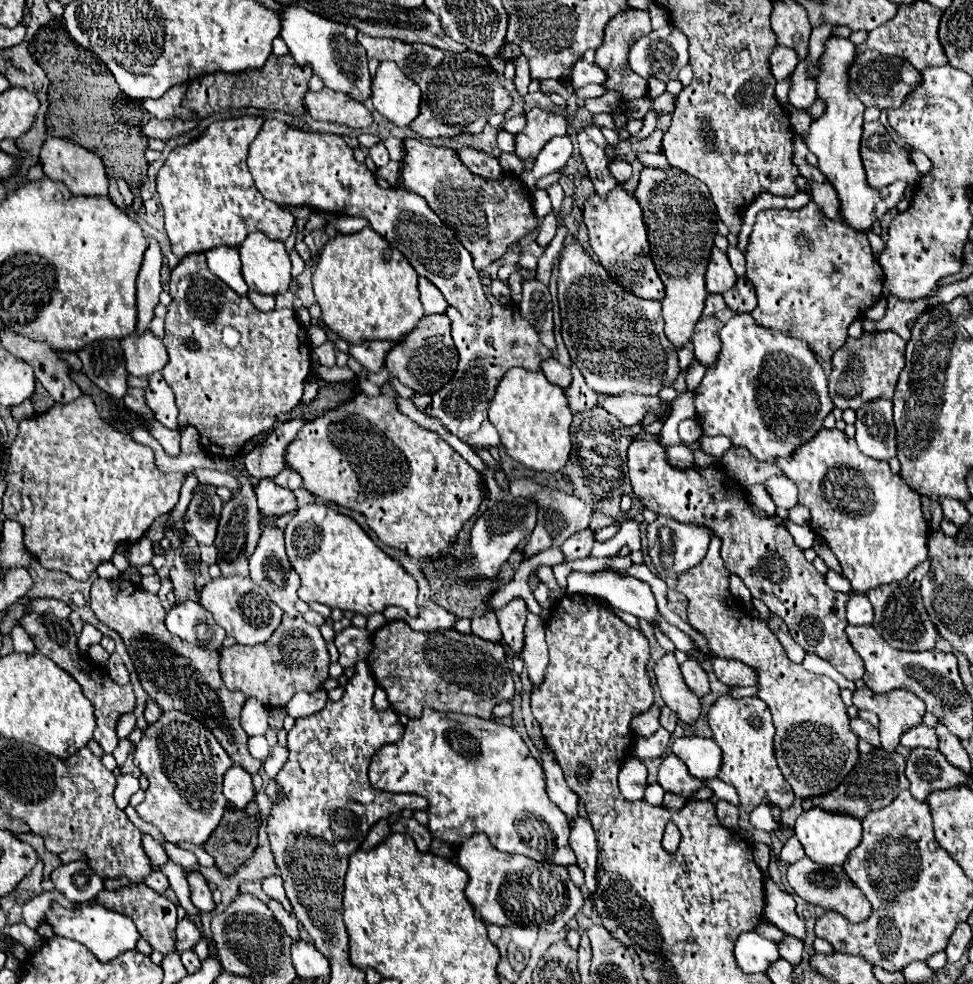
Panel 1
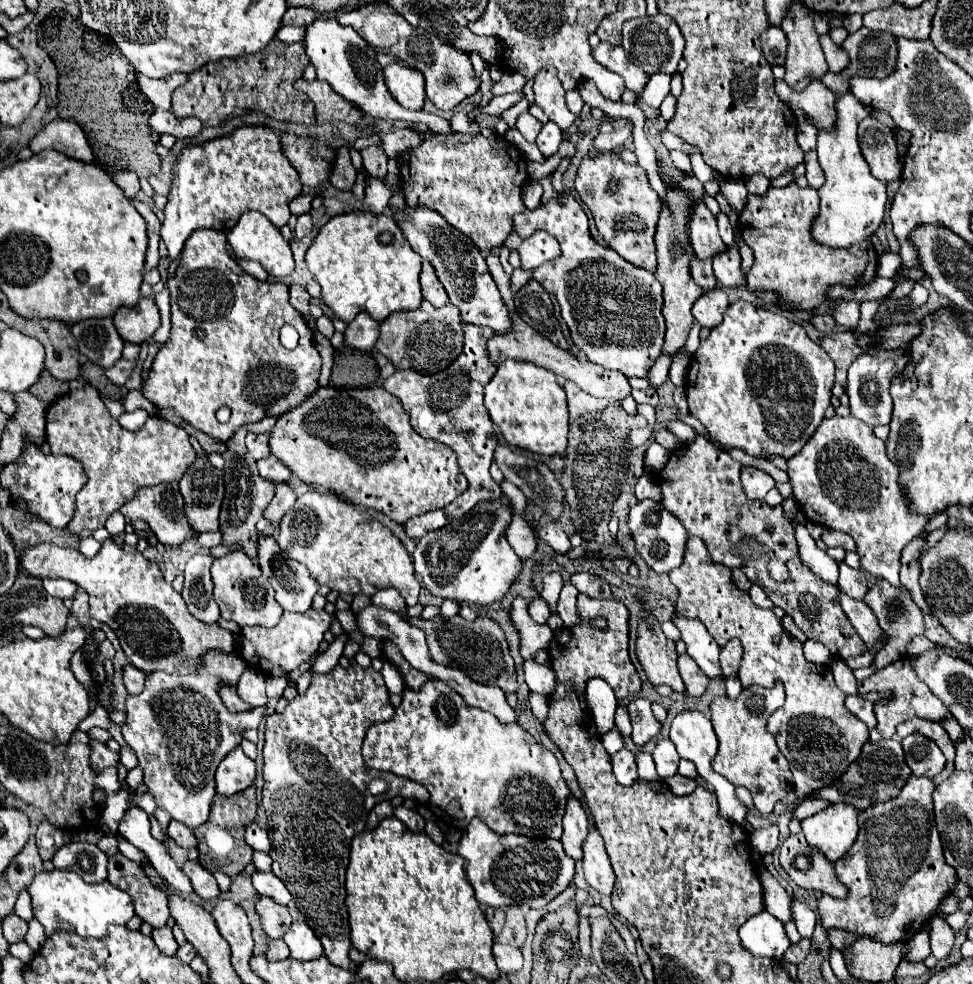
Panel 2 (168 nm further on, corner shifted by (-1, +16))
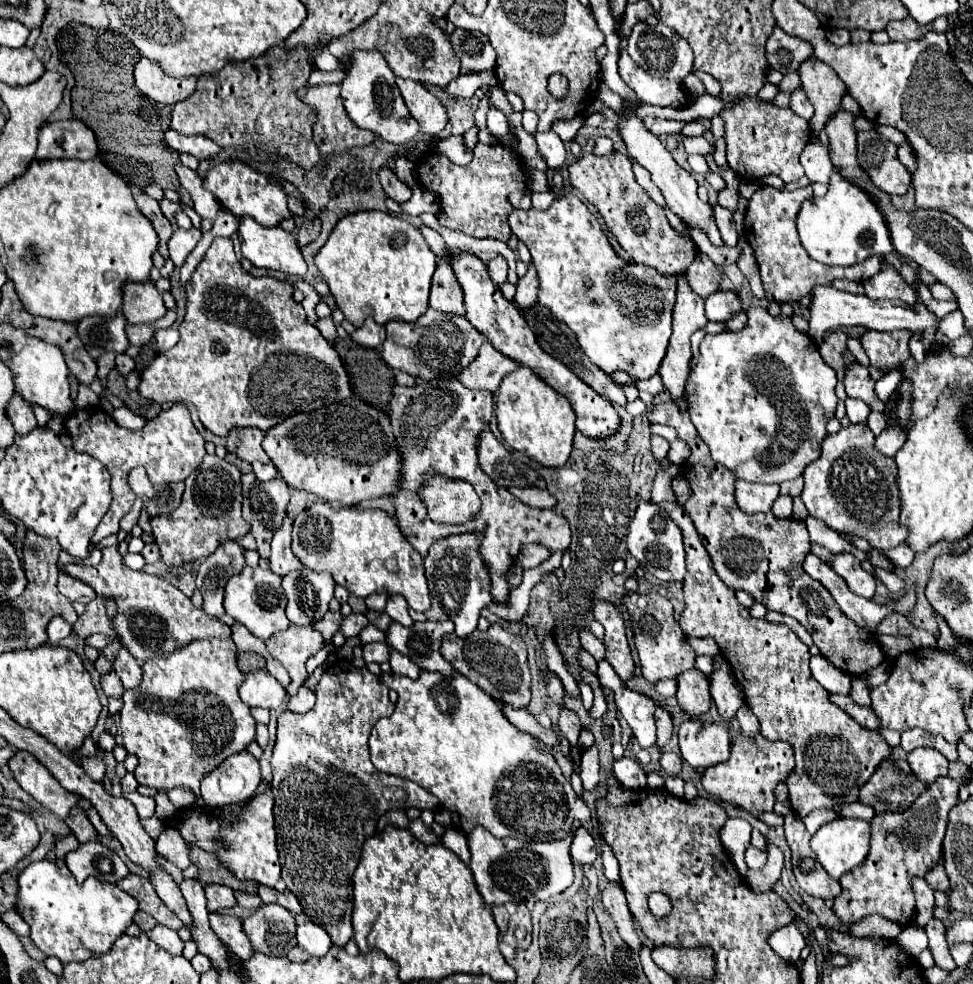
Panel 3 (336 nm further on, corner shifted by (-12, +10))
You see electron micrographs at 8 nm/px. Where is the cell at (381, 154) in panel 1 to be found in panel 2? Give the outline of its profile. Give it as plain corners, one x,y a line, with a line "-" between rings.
369,146
365,150
361,150
361,158
363,158
363,166
369,174
373,174
379,180
385,180
387,176
387,154
381,148

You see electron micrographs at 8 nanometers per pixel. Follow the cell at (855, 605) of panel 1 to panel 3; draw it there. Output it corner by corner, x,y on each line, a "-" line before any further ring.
836,554
830,564
846,580
848,588
854,594
858,594
862,598
872,598
874,596
876,578
870,572
866,572
860,566
860,560
856,560
852,554

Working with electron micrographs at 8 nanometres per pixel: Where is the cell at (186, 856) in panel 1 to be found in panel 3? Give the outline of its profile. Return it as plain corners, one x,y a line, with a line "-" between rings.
130,792
130,794
122,794
128,802
134,804
134,808
138,810
138,816
144,820
144,818
152,818
154,816
154,808
156,808
156,802
154,798
148,798
148,796
142,796
138,792

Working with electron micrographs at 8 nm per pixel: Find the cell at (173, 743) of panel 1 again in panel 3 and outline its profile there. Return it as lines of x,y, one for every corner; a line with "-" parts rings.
228,638
228,640
200,640
200,642
190,642
188,646
184,646
184,650
180,650
180,654
172,654
168,658
154,658
152,662
144,664
142,666
144,670
144,682
136,688
136,690
126,690
124,692
124,706
120,710
122,714
122,736
124,736
124,748
132,754
138,756
138,766
134,770
136,778
140,784
146,784
146,786
152,786
156,790
172,790
172,788
178,788
178,786
184,786
188,790
194,792
194,802
188,806
190,810
198,810
198,812
210,812
210,806
202,800
202,794
200,794
200,782
206,774
210,774
214,768
218,768
228,756
232,754
238,754
242,750
246,750
246,746
254,740
256,736
256,720
250,716
250,708
240,700
238,696
238,688
244,684
244,672
238,668
238,654
236,654
236,646
234,642

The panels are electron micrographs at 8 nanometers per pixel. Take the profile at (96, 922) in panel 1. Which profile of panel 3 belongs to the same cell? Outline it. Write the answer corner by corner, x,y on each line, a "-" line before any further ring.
42,860
30,864
18,878
20,894
18,894
18,910
24,920
30,924
30,938
46,956
56,956
62,962
82,962
86,958
94,958
96,954
104,954
112,948
114,940
126,932
126,928
134,922
134,914
138,912
138,902
116,884
100,882
96,878
86,878
84,882
76,882
72,872
66,866
56,866
54,862

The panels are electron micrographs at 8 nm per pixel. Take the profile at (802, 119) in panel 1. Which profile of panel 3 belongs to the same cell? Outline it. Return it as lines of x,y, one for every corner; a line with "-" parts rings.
816,56
804,60
804,64
800,64
796,72
800,76
800,86
816,108
810,120
810,128
814,132
820,132
828,118
840,110
840,98
844,96
846,86
844,82
840,82
836,72
832,72
832,68
828,68

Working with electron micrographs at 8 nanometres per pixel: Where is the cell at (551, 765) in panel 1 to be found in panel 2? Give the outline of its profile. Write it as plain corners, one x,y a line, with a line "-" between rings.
569,796
565,816
563,816
561,844
565,848
565,854
571,856
573,860
583,858
583,842
587,836
587,828
589,828
589,822
587,822
585,810
581,808
581,804
575,796

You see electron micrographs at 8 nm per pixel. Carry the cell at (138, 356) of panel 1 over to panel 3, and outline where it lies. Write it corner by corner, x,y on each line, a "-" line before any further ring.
128,284
122,314
130,324
154,324
166,316
166,306
154,284

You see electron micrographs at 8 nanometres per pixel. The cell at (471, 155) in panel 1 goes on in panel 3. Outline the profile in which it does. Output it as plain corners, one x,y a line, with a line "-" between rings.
378,50
350,52
344,72
346,78
340,82
340,94
344,100
344,108
352,122
356,122
356,126
370,130
392,144
408,144
418,136
420,124
410,116
396,86
396,76

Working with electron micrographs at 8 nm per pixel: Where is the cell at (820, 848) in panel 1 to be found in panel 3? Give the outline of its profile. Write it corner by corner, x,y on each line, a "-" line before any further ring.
838,818
832,822
826,822
818,828
818,832
812,836
810,846
818,854
818,860
822,862
824,870
832,878
840,878
844,872
856,868
864,862
868,854
868,842
870,842
870,824
858,818

